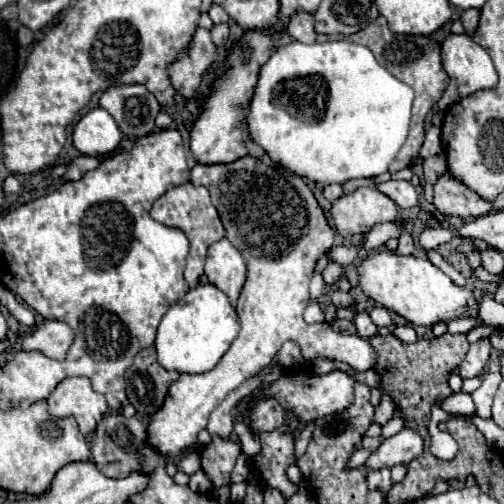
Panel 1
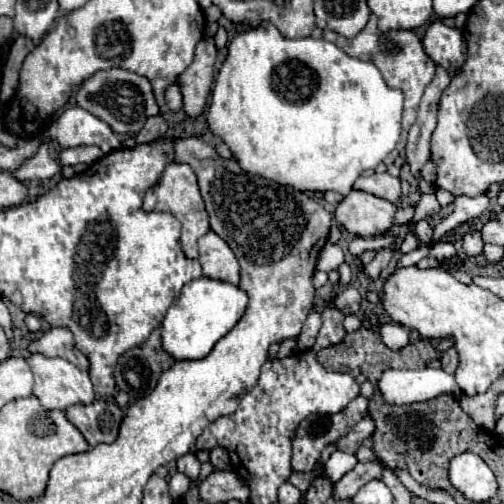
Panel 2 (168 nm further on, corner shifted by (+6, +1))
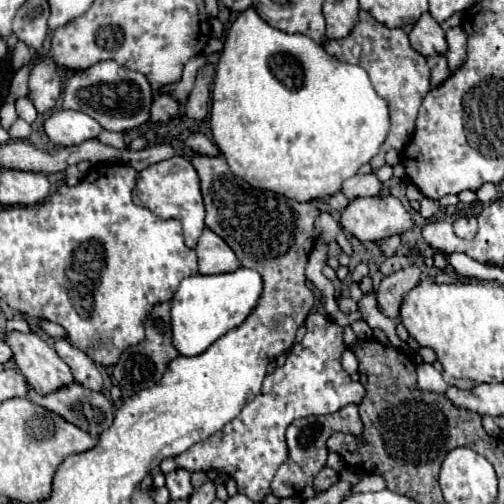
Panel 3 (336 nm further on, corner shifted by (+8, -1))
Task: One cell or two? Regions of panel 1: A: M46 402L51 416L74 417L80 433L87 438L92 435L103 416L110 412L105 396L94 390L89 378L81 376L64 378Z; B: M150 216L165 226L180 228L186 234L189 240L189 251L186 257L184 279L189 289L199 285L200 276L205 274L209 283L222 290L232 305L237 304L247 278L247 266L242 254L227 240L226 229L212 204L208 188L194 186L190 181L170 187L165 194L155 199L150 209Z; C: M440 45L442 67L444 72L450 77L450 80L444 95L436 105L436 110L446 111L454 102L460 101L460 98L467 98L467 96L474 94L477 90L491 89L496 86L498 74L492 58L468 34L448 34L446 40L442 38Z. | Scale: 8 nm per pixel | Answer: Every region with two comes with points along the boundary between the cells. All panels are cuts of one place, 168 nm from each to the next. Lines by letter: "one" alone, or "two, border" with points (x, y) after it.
A: one
B: two, border (225, 237), (214, 241), (207, 248), (202, 269), (203, 273)
C: one

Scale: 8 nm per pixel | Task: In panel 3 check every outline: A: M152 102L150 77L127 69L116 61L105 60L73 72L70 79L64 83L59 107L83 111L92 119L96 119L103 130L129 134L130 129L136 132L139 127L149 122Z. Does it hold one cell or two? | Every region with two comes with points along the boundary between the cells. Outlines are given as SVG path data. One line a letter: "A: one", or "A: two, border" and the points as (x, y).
A: one

